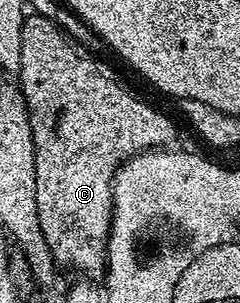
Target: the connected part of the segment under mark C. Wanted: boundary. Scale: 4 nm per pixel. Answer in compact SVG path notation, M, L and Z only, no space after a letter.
M27 16L22 28L22 54L17 76L22 77L20 88L26 99L26 108L30 110L30 126L34 132L34 158L36 159L36 211L40 215L40 231L44 231L44 243L48 243L48 251L54 256L55 266L66 269L79 269L79 274L90 279L103 276L106 268L106 240L110 238L110 217L114 213L114 175L123 161L150 150L158 151L170 147L174 141L174 125L166 113L161 113L154 105L141 101L124 82L118 81L118 73L110 65L97 61L93 52L80 46L54 21L47 18Z

